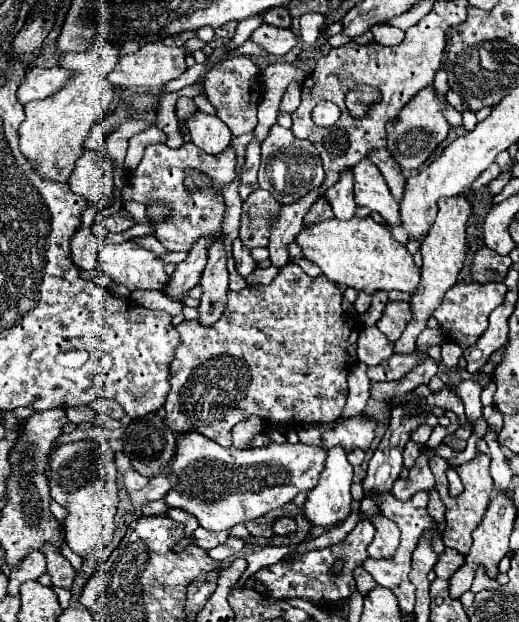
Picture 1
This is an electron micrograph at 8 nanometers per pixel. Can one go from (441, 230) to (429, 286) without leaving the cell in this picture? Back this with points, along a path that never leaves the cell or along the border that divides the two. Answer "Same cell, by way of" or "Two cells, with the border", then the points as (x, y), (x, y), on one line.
Same cell, by way of (437, 258)

